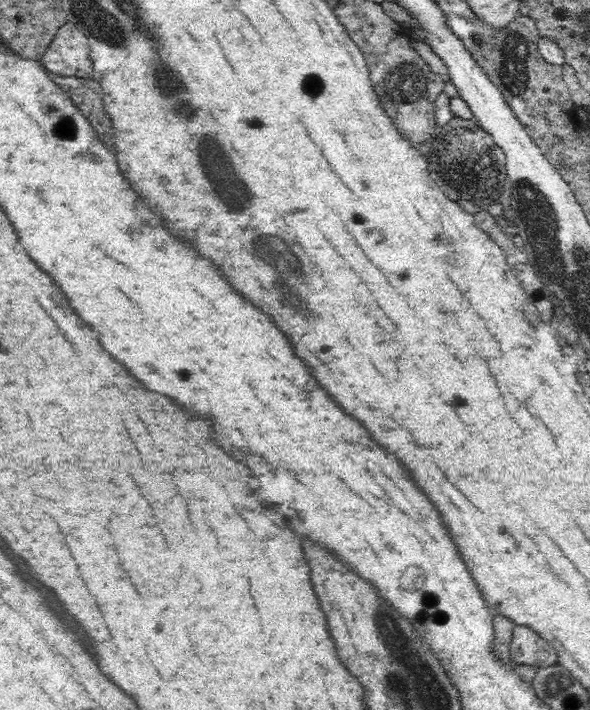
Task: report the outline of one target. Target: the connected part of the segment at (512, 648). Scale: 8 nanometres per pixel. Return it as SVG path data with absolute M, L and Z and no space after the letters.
M516 625L509 646L510 662L514 665L529 664L538 668L556 665L556 649L533 628Z

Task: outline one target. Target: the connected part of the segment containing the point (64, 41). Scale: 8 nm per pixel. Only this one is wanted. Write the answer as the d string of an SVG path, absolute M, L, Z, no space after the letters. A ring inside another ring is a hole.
M70 21L64 23L40 60L42 65L62 76L93 76L87 36Z

